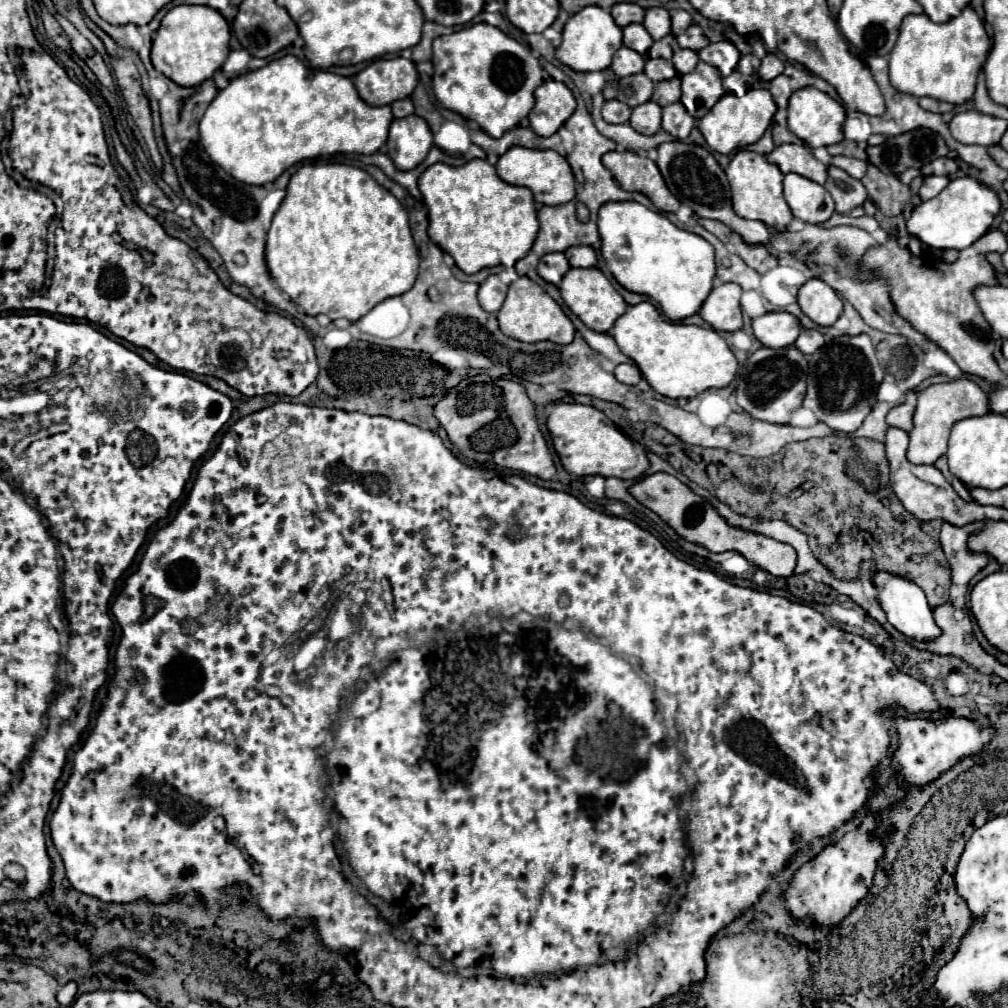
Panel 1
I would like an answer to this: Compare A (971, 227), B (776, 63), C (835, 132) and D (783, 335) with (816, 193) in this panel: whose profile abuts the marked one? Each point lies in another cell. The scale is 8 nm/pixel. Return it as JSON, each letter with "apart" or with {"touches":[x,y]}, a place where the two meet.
{"A":"apart","B":"apart","C":"apart","D":"apart"}

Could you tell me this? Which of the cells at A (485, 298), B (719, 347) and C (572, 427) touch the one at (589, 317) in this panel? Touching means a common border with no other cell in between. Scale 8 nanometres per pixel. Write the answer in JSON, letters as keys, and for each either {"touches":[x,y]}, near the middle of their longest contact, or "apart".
{"A":"apart","B":{"touches":[617,319]},"C":"apart"}

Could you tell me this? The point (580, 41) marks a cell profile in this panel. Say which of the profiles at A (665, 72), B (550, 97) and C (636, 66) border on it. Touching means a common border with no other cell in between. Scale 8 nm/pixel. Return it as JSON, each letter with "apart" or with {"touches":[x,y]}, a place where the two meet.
{"A":"apart","B":"apart","C":{"touches":[613,56]}}

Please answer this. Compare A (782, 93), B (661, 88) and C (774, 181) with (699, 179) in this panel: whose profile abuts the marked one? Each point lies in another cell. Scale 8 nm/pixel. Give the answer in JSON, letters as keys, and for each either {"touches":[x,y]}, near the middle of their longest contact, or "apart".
{"A":"apart","B":"apart","C":{"touches":[741,215]}}

